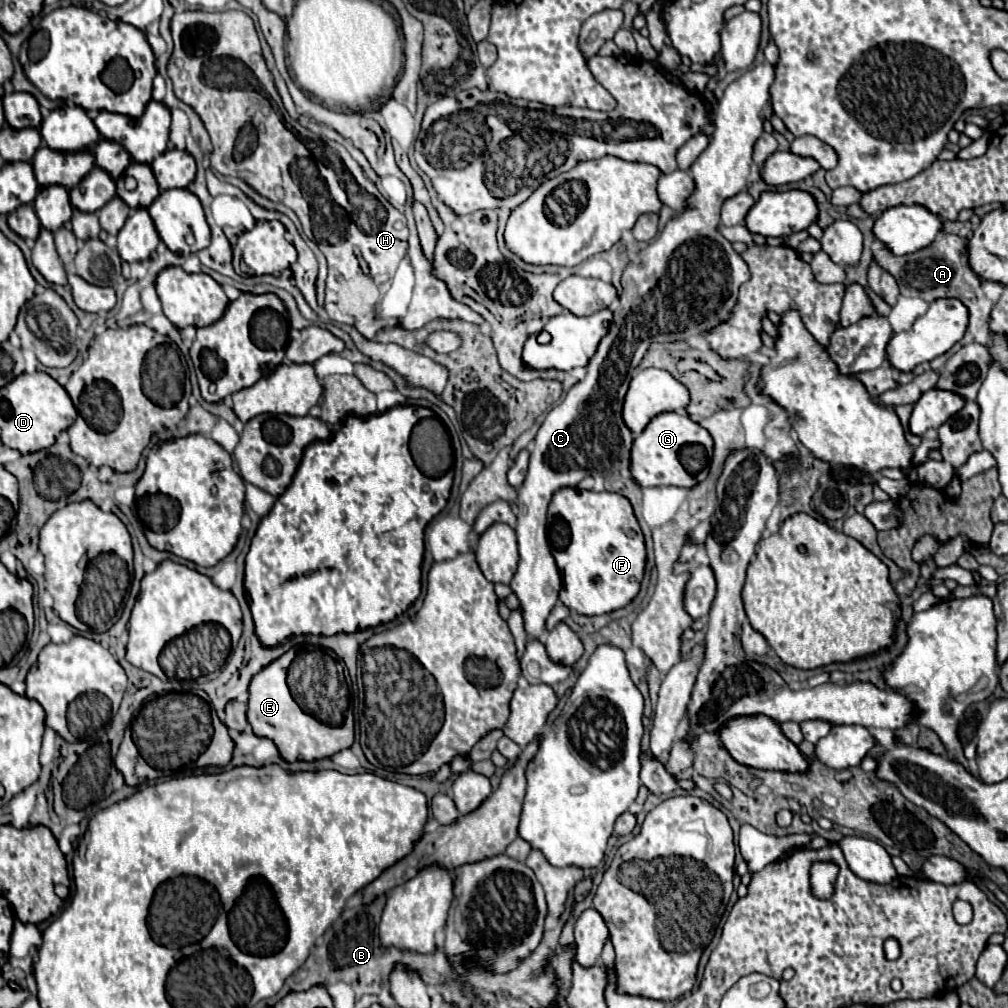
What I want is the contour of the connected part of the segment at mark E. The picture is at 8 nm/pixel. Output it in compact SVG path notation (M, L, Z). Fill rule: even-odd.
M289 649L279 659L271 661L267 667L263 667L257 675L253 675L253 679L249 683L247 719L253 727L253 733L259 737L269 737L281 751L281 757L289 763L293 763L297 759L313 761L313 759L331 757L333 753L353 745L353 717L351 717L351 713L347 713L343 725L329 727L323 721L319 721L317 717L305 713L295 703L295 699L289 693L287 681L285 681L287 665L293 659L293 655L295 655L295 651Z

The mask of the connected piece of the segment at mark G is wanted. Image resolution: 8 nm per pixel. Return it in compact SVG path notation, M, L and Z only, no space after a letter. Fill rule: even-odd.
M661 413L651 419L639 437L633 441L631 473L641 487L693 487L709 473L713 457L713 439L707 429L691 421L687 413Z

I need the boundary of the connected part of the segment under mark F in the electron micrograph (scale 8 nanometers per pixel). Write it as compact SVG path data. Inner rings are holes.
M573 487L555 491L547 511L547 537L563 579L559 599L569 609L575 609L581 615L603 615L625 607L639 593L645 573L645 543L643 531L633 515L633 507L623 495L609 491L577 491ZM597 577L601 577L601 587L595 583Z

